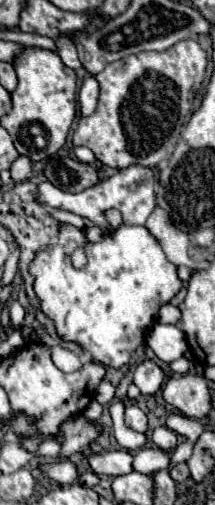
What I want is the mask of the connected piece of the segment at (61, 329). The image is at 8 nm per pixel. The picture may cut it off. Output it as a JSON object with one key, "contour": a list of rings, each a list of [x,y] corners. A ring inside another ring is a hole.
{"contour":[[[64,224],[58,244],[40,252],[30,270],[36,278],[34,290],[42,302],[42,310],[54,320],[60,338],[80,342],[96,362],[112,368],[122,368],[128,364],[132,352],[144,344],[146,330],[156,322],[160,306],[168,304],[182,288],[182,282],[176,276],[176,266],[166,260],[158,240],[144,226],[120,226],[114,236],[104,236],[98,244],[88,244],[78,228]],[[80,246],[84,246],[88,262],[84,268],[74,268],[70,254]]]}

